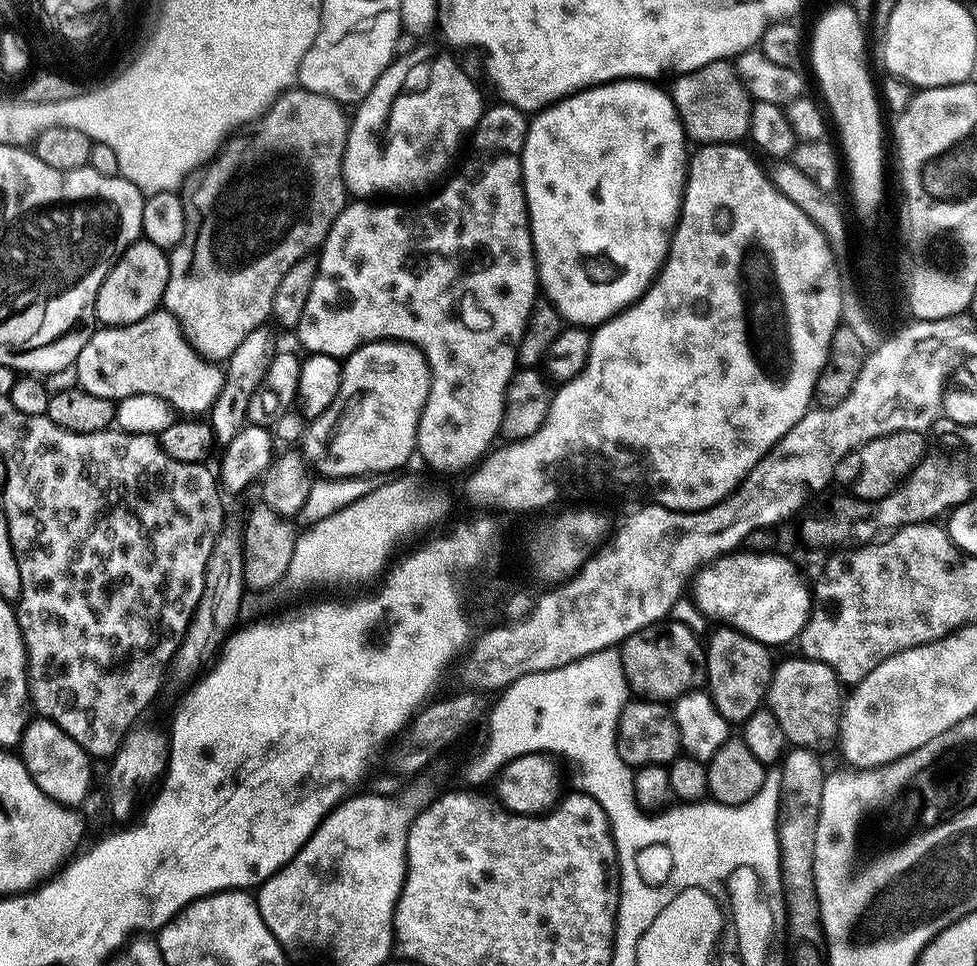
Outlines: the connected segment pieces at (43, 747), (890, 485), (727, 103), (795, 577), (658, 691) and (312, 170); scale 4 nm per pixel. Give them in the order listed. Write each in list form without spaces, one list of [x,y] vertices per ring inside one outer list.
[[[33,719],[24,731],[24,739],[18,748],[26,770],[30,778],[34,778],[38,790],[54,798],[54,802],[80,806],[87,798],[88,791],[92,788],[93,757],[82,746],[78,746],[78,742],[74,742],[74,738],[70,738],[70,734],[62,730],[62,726],[58,726],[53,720]]]
[[[898,432],[874,438],[838,462],[835,483],[840,483],[847,495],[861,502],[881,500],[884,496],[889,496],[918,466],[926,451],[924,439],[919,432]]]
[[[731,59],[681,72],[673,80],[670,95],[689,141],[697,145],[734,144],[748,136],[754,97]]]
[[[737,550],[729,555],[720,556],[711,564],[704,565],[694,577],[696,588],[696,604],[708,616],[713,616],[716,622],[737,628],[742,634],[754,638],[759,644],[775,646],[788,644],[797,639],[800,631],[806,626],[808,615],[812,612],[814,595],[810,584],[800,577],[800,572],[784,556],[776,556],[775,551],[752,553]]]
[[[665,618],[626,638],[619,645],[622,670],[631,695],[641,700],[675,702],[707,681],[705,645],[680,620]]]
[[[293,86],[288,91],[282,92],[257,120],[239,129],[224,141],[220,151],[208,164],[212,172],[209,172],[207,168],[203,169],[208,173],[208,180],[204,180],[204,188],[200,188],[200,212],[204,212],[204,232],[200,232],[200,244],[196,244],[196,260],[192,260],[188,268],[184,268],[184,264],[176,268],[176,276],[170,276],[168,279],[163,302],[163,307],[179,320],[185,338],[201,356],[207,356],[209,360],[217,362],[227,361],[228,357],[234,354],[234,350],[238,350],[239,344],[245,341],[246,334],[265,327],[269,323],[278,282],[286,278],[286,270],[290,270],[294,262],[313,255],[323,245],[330,234],[330,226],[334,226],[338,214],[342,214],[344,205],[349,203],[350,193],[344,185],[344,151],[348,142],[350,116],[349,113],[344,112],[347,111],[334,98],[326,98],[326,94],[314,94],[305,88]]]

